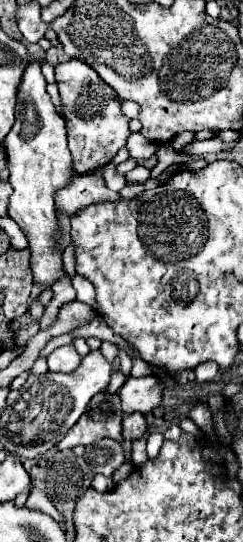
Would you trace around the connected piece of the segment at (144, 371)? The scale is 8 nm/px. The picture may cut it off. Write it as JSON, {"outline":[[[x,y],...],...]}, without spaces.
{"outline":[[[135,348],[133,350],[133,370],[131,370],[131,376],[149,376],[153,374],[153,366],[149,366],[145,360],[141,360],[139,352]]]}

